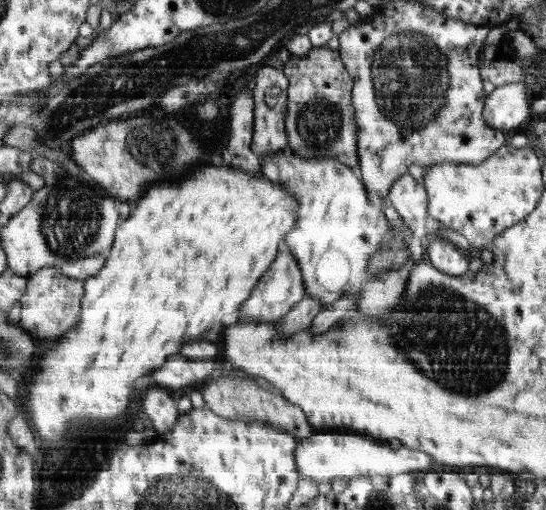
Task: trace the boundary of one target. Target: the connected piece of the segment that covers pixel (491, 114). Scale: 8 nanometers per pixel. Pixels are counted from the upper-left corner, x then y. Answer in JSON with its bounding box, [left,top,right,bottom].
[482,83,530,131]

